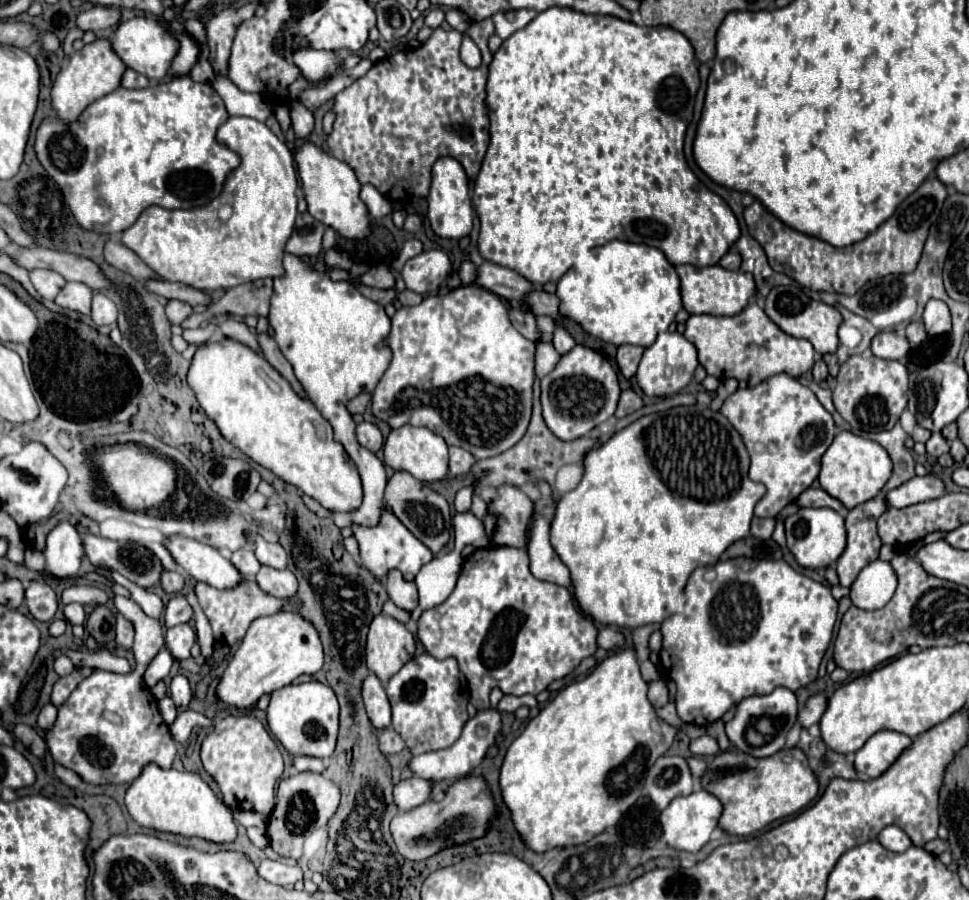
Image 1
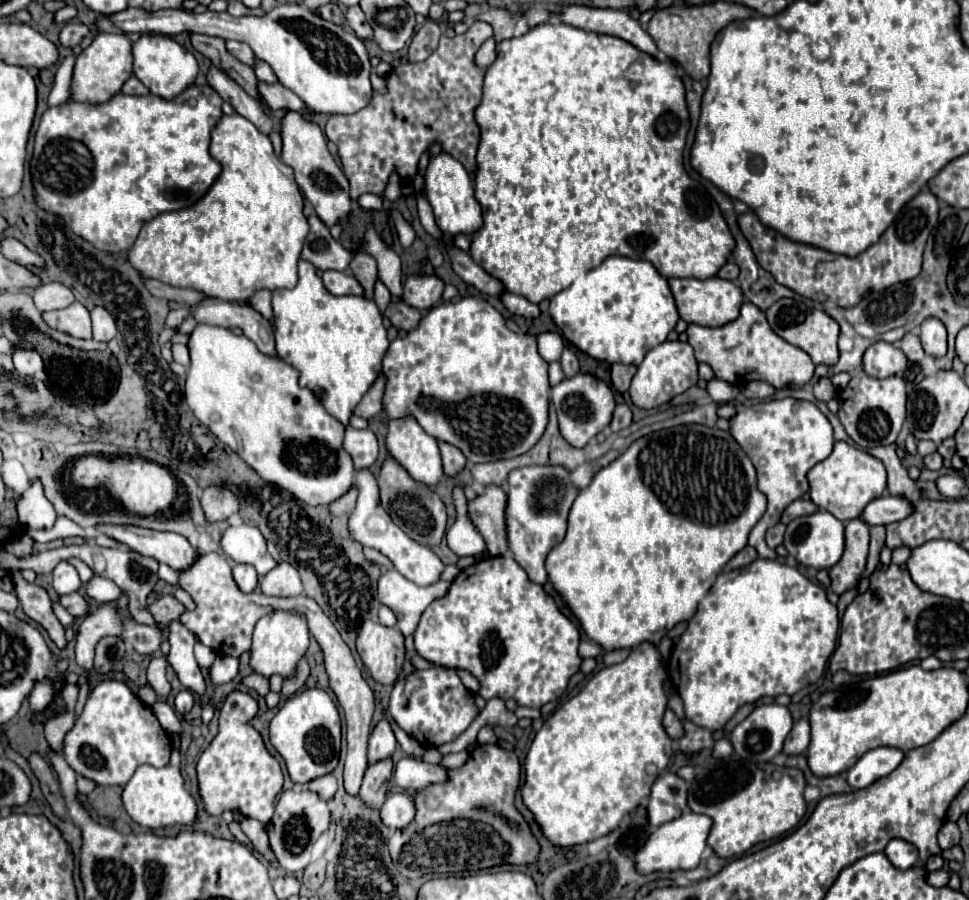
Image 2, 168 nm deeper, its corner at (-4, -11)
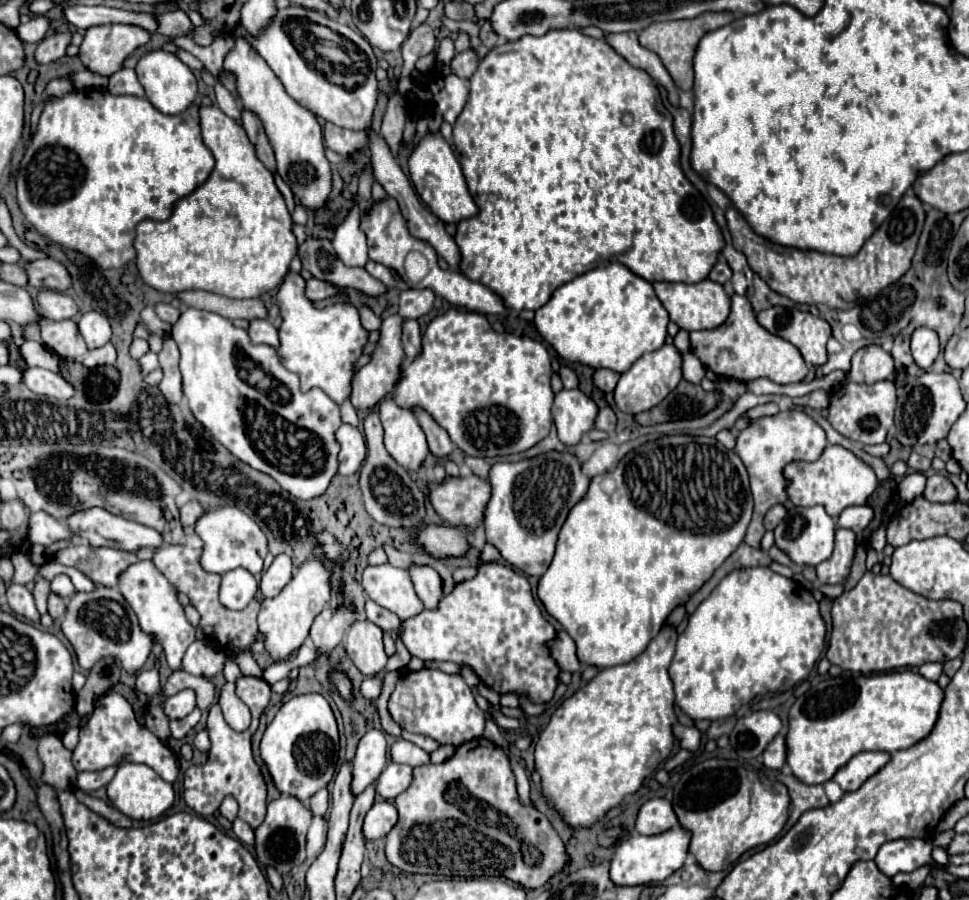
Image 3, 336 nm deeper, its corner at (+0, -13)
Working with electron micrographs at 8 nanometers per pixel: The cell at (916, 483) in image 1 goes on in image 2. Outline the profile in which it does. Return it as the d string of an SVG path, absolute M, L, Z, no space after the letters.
M881 495L879 499L871 501L861 519L865 519L869 525L889 525L895 521L901 521L903 517L907 517L907 513L911 513L911 509L915 509L911 505L911 501L907 497L899 497L899 495Z

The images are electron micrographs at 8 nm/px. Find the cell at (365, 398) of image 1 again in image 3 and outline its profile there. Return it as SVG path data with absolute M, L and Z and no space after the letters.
M401 315L385 317L379 331L381 331L381 337L377 341L375 351L371 353L371 361L355 373L353 389L351 389L351 403L353 403L353 407L365 409L365 411L371 409L381 399L385 399L389 393L395 391L395 385L401 379L401 365L403 365L403 359L405 359L405 353L403 353L403 347L401 347L403 317Z

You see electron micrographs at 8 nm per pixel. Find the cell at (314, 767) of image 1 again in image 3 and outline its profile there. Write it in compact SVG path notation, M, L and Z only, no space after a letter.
M327 789L317 791L317 793L309 799L309 809L313 811L313 815L323 817L325 811L327 811L327 805L329 805L329 793L327 793Z

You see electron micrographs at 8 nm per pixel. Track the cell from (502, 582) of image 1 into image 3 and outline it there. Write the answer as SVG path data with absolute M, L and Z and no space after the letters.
M501 563L481 565L477 577L459 583L435 611L425 609L401 625L403 645L413 657L469 665L493 691L527 693L533 703L547 703L557 689L559 667L543 645L553 637L555 629L533 601L529 581Z

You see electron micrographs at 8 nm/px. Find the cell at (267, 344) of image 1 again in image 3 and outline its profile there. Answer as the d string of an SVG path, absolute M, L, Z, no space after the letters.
M255 319L249 327L249 337L253 343L263 343L269 347L279 347L279 331L267 319Z

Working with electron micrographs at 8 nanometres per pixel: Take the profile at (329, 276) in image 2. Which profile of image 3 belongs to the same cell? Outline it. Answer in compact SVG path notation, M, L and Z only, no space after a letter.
M309 279L309 281L307 281L307 291L305 291L305 295L307 295L307 299L311 299L311 301L329 299L329 297L333 297L335 293L337 293L337 289L335 289L333 285L325 283L325 281L319 281L319 279Z

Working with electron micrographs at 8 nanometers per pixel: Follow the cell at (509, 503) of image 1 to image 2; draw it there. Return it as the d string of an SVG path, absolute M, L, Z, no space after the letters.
M487 487L483 495L469 503L469 513L479 533L483 535L489 555L507 555L507 523L505 523L507 493L501 487Z

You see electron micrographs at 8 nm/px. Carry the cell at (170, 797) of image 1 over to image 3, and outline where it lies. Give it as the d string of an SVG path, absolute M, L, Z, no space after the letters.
M139 763L121 765L115 777L111 779L111 783L107 785L107 795L113 807L119 809L123 815L131 819L143 819L143 821L159 819L173 805L173 799L175 799L173 785L163 781L151 767L139 765Z

